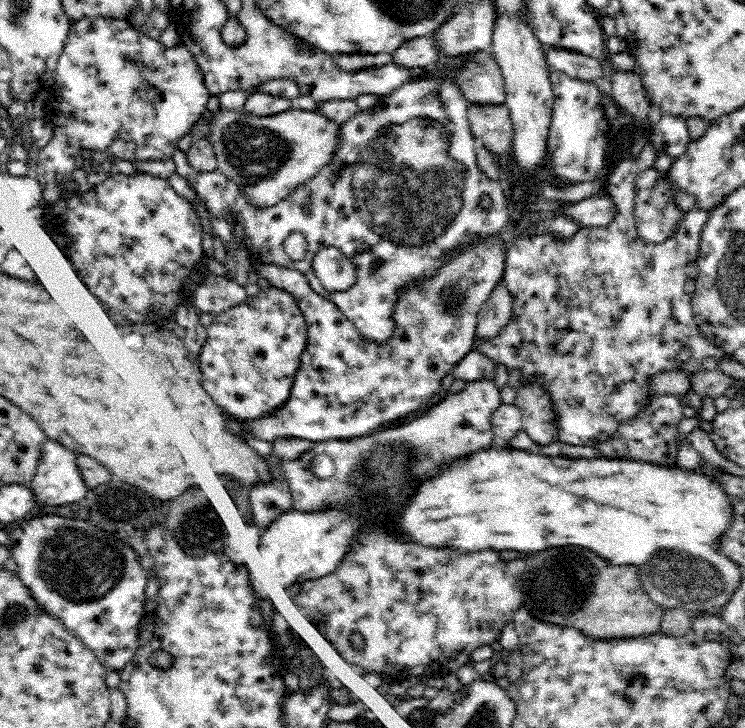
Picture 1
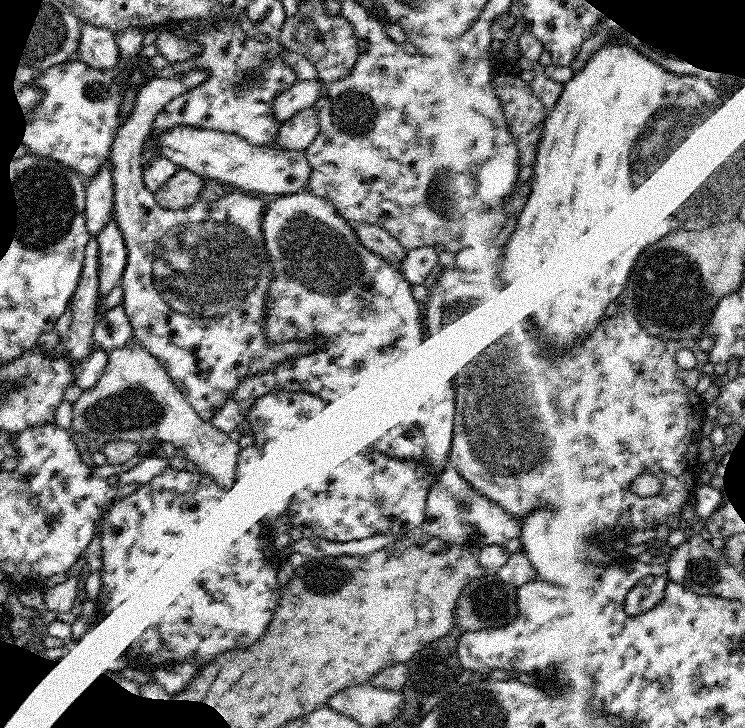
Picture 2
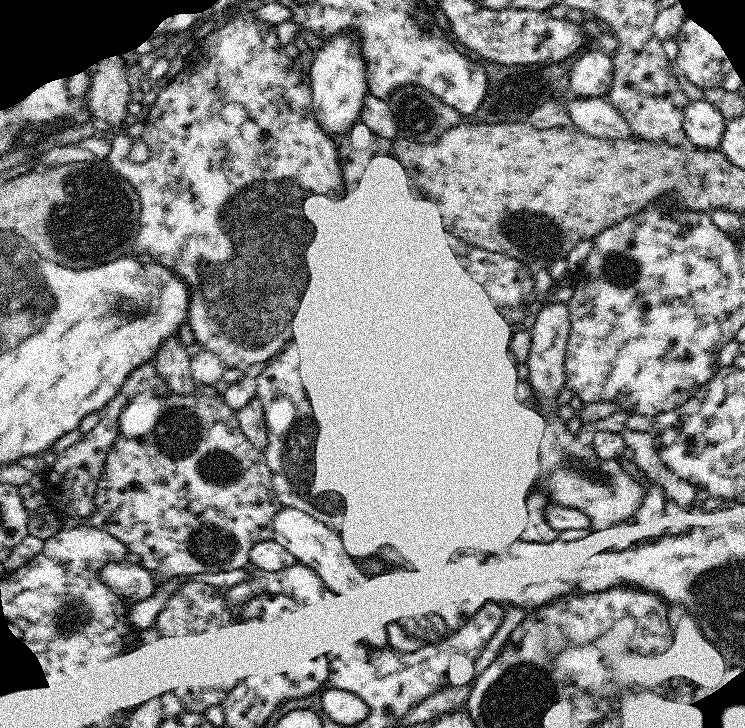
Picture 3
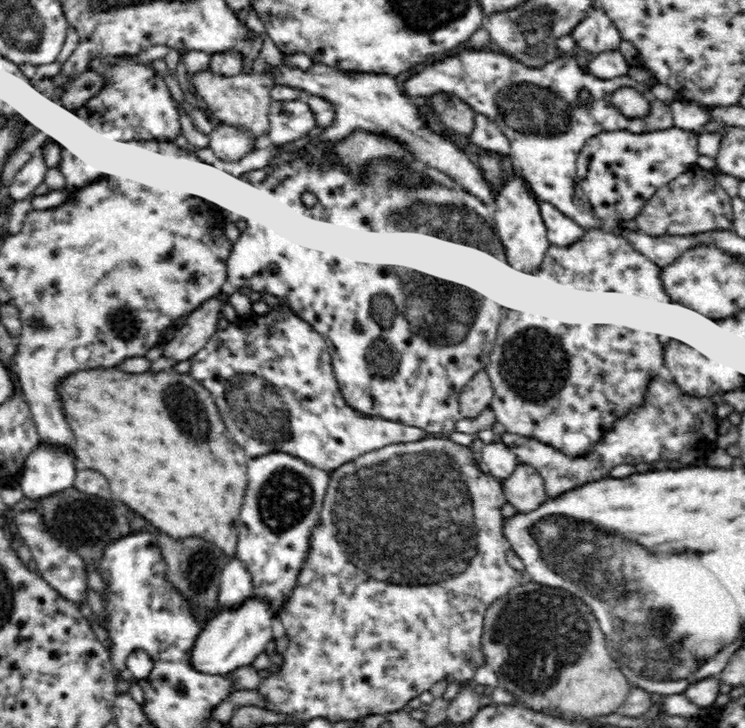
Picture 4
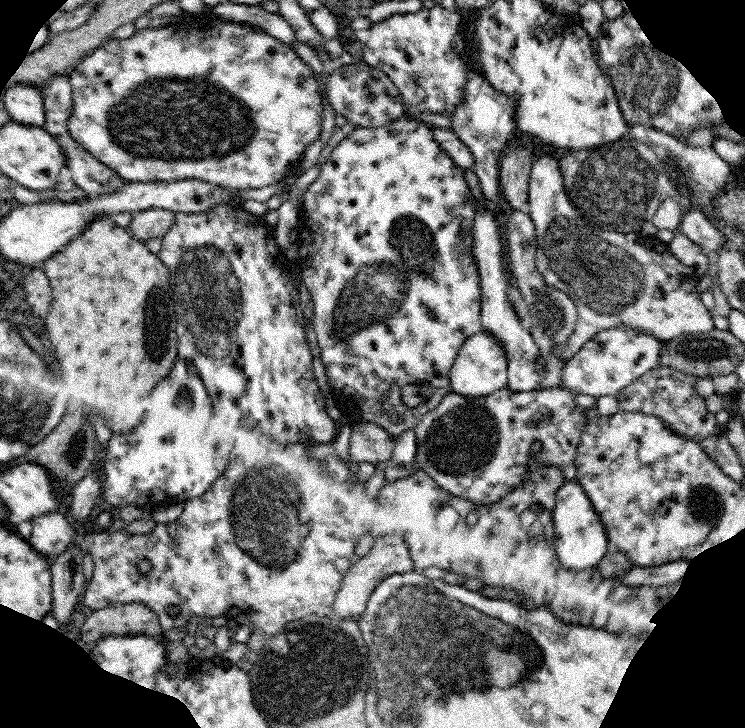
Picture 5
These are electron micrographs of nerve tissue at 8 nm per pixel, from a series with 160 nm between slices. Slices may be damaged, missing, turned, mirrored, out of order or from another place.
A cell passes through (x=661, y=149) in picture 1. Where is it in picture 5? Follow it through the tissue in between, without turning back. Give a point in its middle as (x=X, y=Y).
(x=614, y=360)

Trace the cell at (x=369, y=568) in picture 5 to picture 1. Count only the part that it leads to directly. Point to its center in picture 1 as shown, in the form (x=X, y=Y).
(x=539, y=418)

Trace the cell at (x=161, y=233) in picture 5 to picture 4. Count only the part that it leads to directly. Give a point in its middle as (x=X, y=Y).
(x=192, y=337)

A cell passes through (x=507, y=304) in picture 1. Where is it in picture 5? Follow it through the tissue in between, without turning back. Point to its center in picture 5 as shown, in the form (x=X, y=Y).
(x=369, y=442)

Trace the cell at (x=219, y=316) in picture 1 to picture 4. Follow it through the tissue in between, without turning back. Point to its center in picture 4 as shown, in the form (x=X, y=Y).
(x=276, y=385)

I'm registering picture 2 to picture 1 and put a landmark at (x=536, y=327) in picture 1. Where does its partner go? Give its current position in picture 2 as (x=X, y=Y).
(x=387, y=200)

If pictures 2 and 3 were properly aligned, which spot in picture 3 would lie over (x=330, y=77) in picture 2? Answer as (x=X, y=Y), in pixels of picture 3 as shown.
(x=217, y=585)

